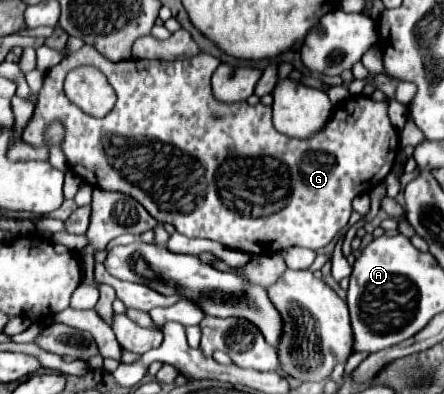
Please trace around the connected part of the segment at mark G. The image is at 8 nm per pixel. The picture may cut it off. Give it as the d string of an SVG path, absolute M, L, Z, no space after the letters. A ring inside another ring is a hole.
M83 45L77 53L69 55L67 59L63 59L59 65L55 65L53 69L49 69L45 73L43 87L39 91L39 103L37 103L37 109L35 109L31 121L25 127L23 141L29 143L29 145L37 145L37 147L47 145L47 137L45 137L47 127L51 123L55 123L55 121L61 121L63 127L65 127L65 137L63 137L61 149L65 153L69 169L75 171L75 175L81 181L89 183L91 187L101 187L101 189L107 189L107 191L121 191L121 193L127 193L127 195L135 197L151 213L153 219L157 219L161 223L165 223L165 221L171 223L185 237L211 239L211 241L221 243L227 249L245 251L249 255L255 255L255 251L257 253L273 255L273 253L279 253L279 251L289 249L289 247L307 247L307 249L321 249L321 247L325 247L347 225L349 215L351 215L351 201L353 201L353 197L369 193L379 183L383 183L383 179L391 173L391 169L395 165L395 157L397 157L397 149L399 149L399 133L391 125L391 121L387 117L387 101L373 101L373 99L363 97L363 95L351 97L349 101L345 101L345 103L335 107L333 117L329 119L329 123L325 125L325 129L321 133L317 133L315 137L311 137L307 141L299 141L299 139L291 139L291 137L281 135L281 133L275 131L275 127L271 123L271 107L265 107L261 103L257 107L251 107L245 101L241 101L241 103L217 101L213 97L213 93L211 93L211 73L217 69L217 65L219 65L219 61L215 57L203 55L203 53L191 57L191 59L175 59L175 61L165 61L165 59L129 59L129 61L111 63L111 61L103 59L91 45ZM75 65L95 65L95 67L101 67L101 71L105 73L105 77L109 79L111 87L117 93L117 105L113 107L113 111L109 115L105 115L101 119L91 117L91 115L83 113L79 107L75 107L75 103L71 103L65 97L63 81L65 81L65 75L71 69L75 69Z

